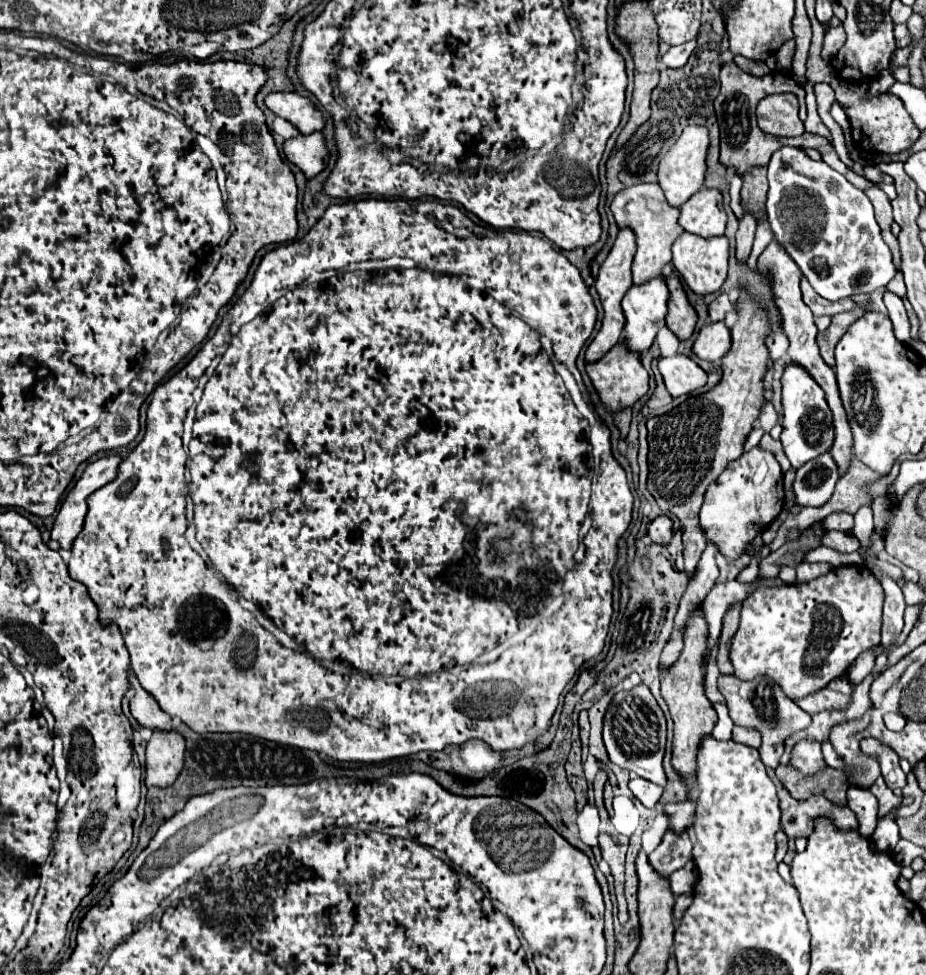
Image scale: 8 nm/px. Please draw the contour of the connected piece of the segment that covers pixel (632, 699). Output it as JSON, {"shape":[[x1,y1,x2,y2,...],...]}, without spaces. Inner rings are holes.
{"shape":[[639,685,639,687,633,687,631,691,617,693,607,709,603,723,605,723,603,741,605,741,611,763,665,787,667,775,663,769,663,753,665,753,667,723,665,723,663,711,657,705,655,697,651,695,649,687]]}

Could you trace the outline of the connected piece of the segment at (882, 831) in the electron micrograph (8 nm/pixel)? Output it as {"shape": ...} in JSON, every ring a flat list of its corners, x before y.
{"shape":[[895,809,887,813,885,817,879,817,877,829,871,837,873,847,879,851,893,851,899,841,899,827,897,827,897,813]]}

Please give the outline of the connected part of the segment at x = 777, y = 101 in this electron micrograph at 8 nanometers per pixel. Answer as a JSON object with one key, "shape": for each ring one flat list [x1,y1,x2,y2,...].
{"shape":[[792,93,767,95,757,105,757,123,765,133,777,137,795,137,805,132,798,116,798,101]]}

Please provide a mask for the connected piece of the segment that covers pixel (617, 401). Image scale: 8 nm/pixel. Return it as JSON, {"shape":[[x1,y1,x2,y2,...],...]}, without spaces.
{"shape":[[619,341,613,349,609,349,607,355,603,355,599,361,587,363,587,373,599,391,603,403,607,409,617,413,621,407,633,405,637,399,641,399,649,389,649,373,645,371,641,363,641,355,637,351,631,351,625,341]]}

